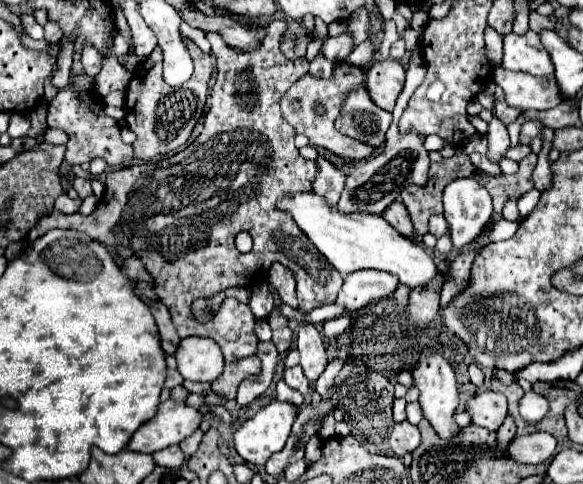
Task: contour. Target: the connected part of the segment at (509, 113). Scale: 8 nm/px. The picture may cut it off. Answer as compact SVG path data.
M496 88L496 94L494 94L494 116L504 124L508 126L510 122L514 122L522 112L516 110L516 108L510 108L504 100L502 100L502 90Z

